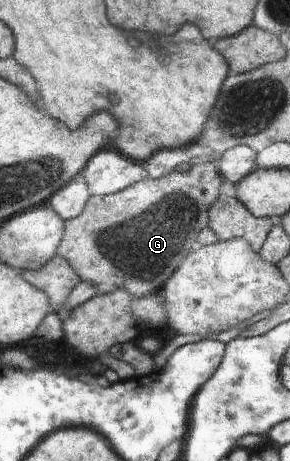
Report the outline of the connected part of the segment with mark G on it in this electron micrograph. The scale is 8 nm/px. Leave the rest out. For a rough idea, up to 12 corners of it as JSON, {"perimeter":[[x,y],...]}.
{"perimeter":[[219,160],[92,195],[59,256],[96,294],[162,291],[202,247]]}

